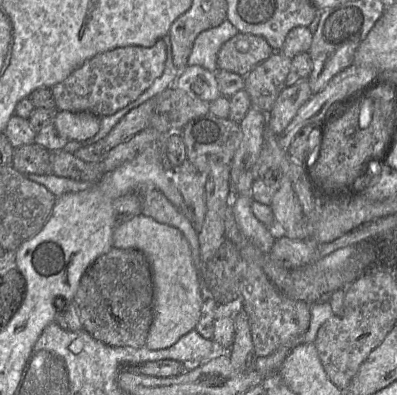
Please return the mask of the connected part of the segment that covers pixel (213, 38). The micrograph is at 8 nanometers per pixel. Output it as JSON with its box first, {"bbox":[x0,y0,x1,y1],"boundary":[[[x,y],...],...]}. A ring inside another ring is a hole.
{"bbox":[187,18,238,73],"boundary":[[[226,18],[220,25],[199,33],[187,59],[187,66],[198,65],[216,73],[219,70],[217,55],[221,46],[238,32],[237,28]]]}

